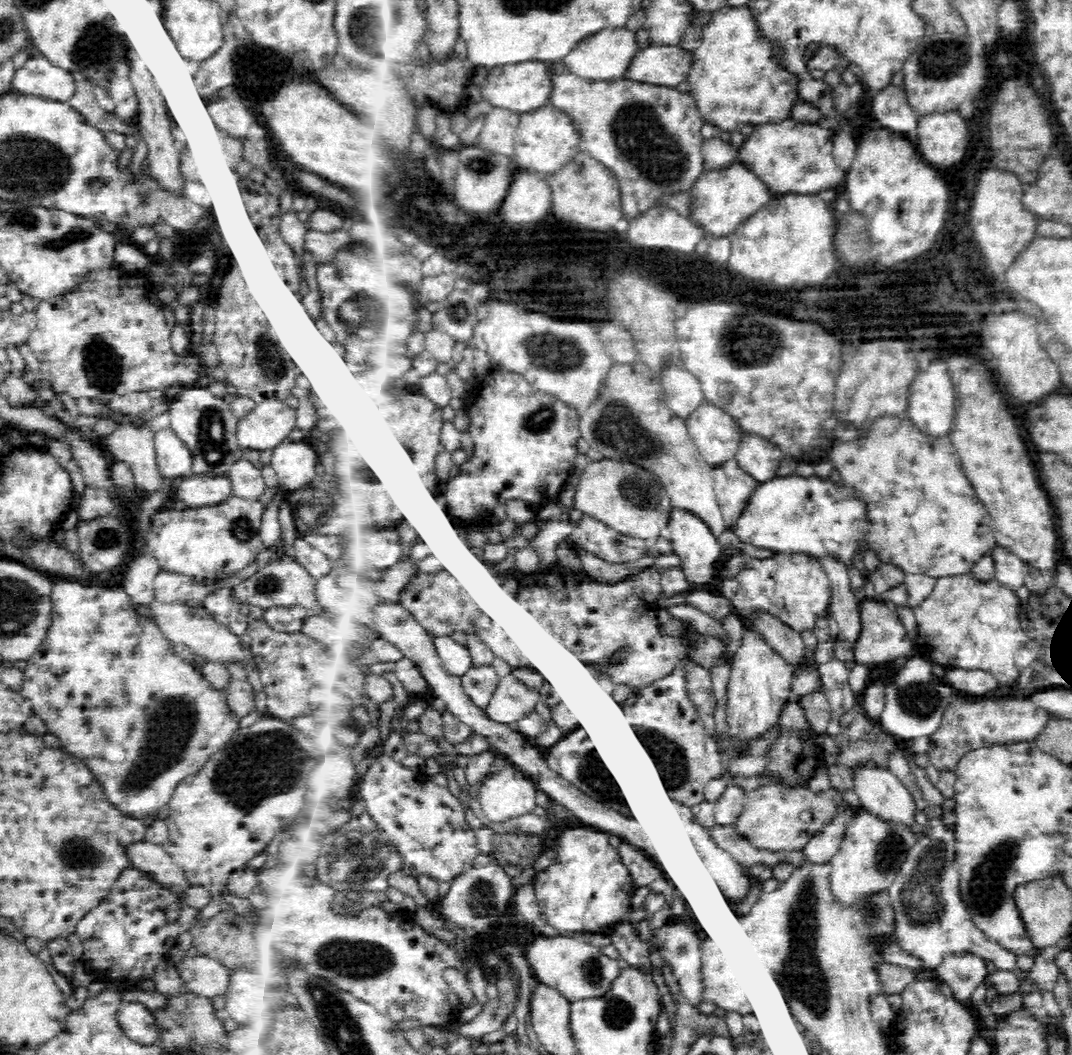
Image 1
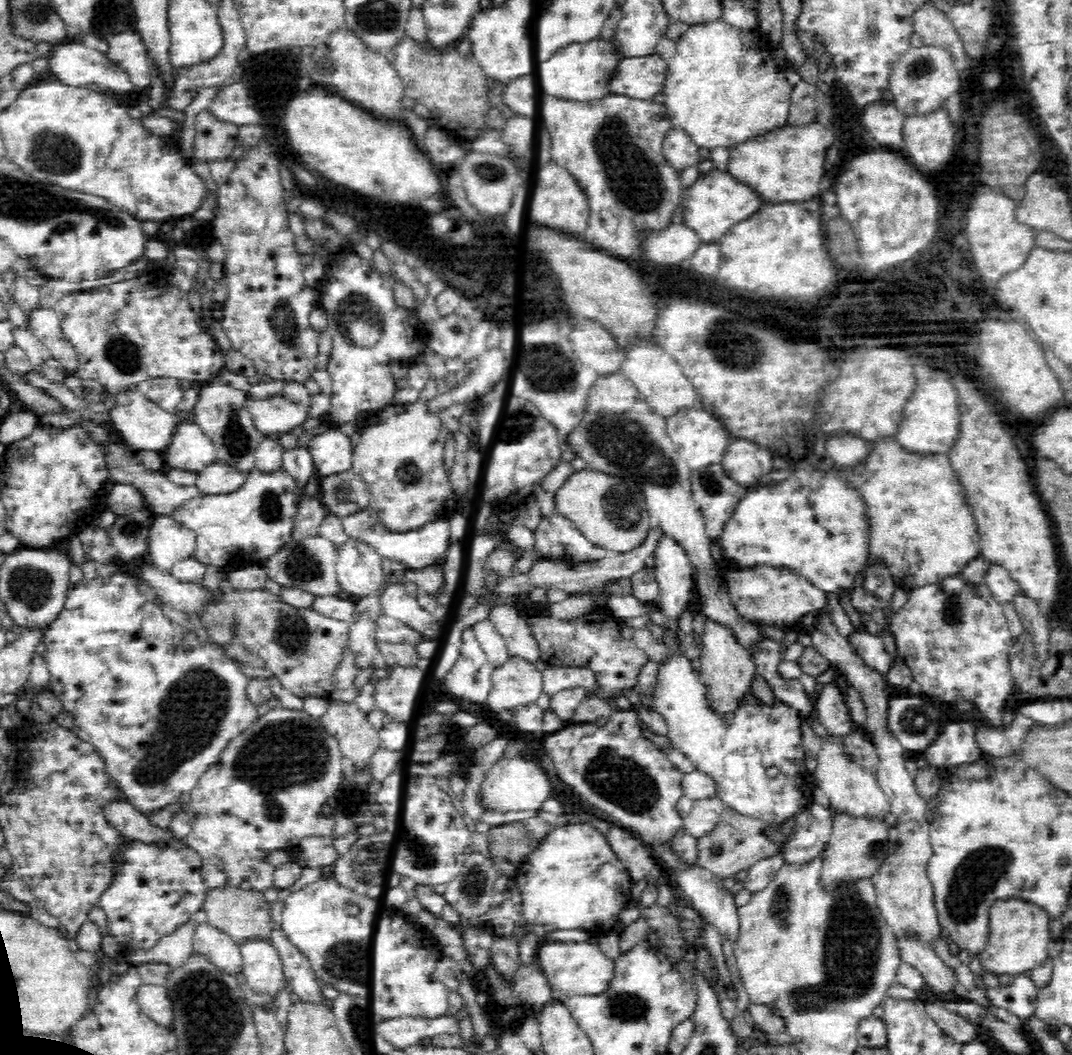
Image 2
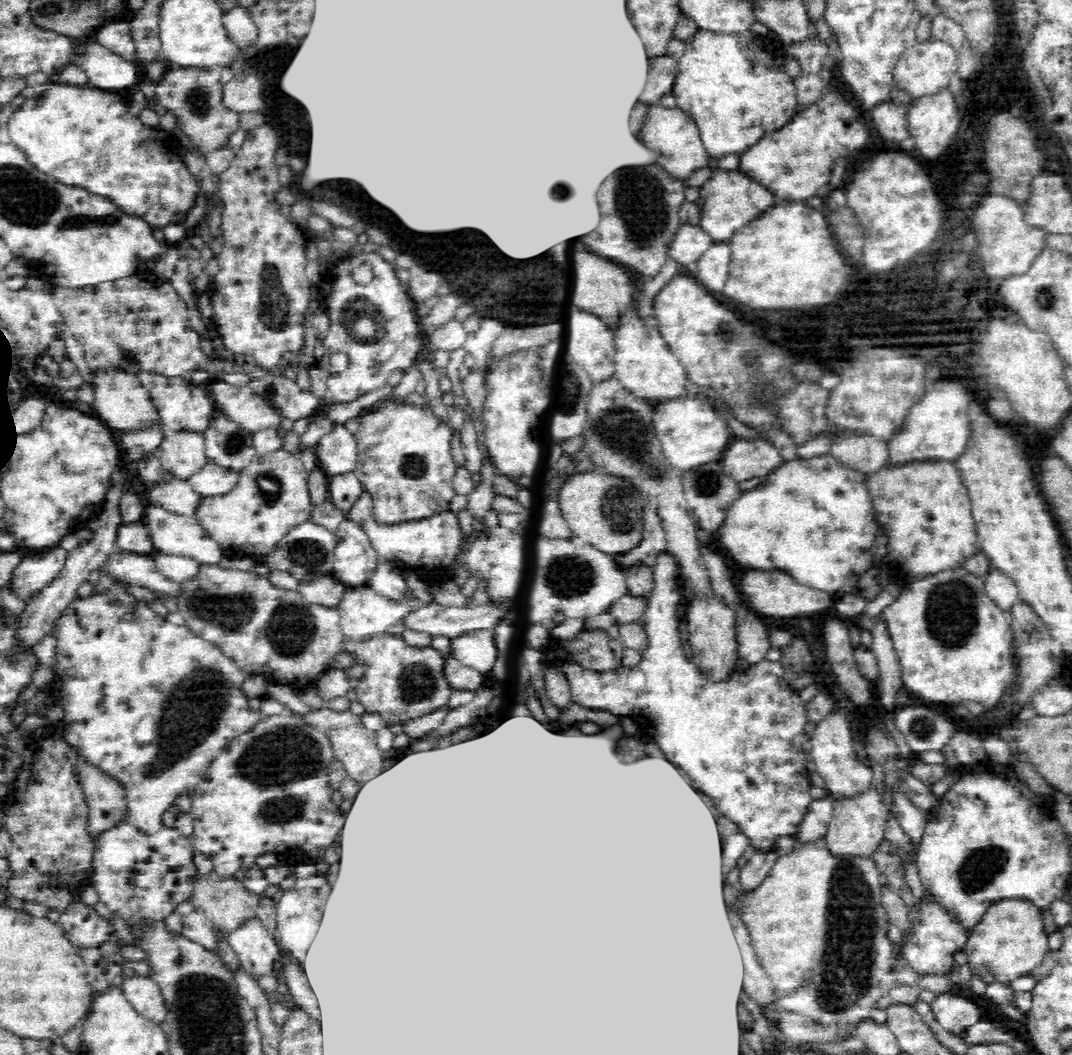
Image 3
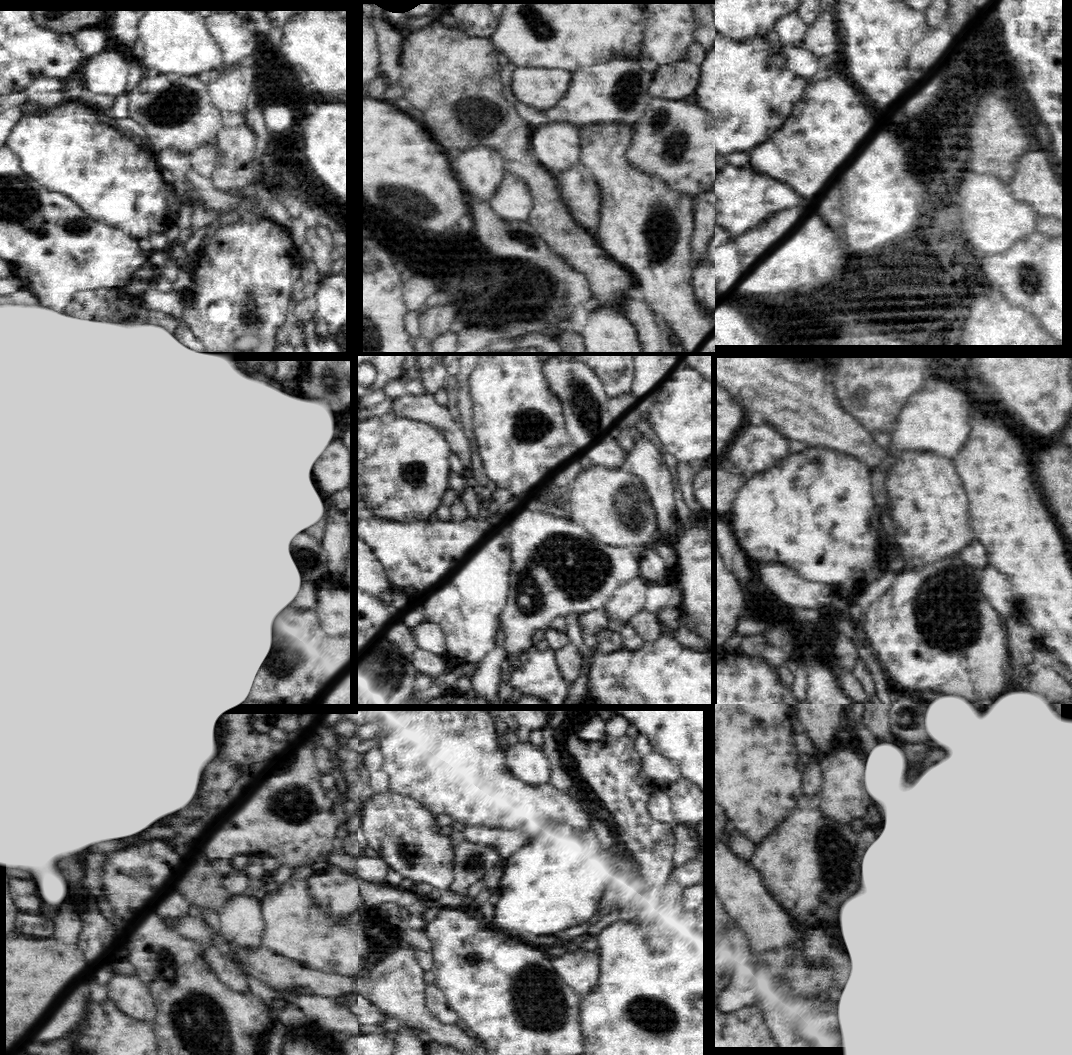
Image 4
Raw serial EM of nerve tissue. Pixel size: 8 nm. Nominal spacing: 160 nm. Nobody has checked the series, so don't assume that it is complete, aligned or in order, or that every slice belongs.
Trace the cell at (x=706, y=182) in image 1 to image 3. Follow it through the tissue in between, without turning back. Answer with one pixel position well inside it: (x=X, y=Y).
(x=729, y=201)

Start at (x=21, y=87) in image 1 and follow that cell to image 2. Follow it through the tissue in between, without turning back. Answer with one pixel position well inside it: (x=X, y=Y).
(x=74, y=64)

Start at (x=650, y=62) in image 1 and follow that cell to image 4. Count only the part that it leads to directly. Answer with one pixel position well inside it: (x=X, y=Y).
(x=679, y=81)

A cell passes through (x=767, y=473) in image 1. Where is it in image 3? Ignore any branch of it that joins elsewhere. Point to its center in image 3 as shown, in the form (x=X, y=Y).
(x=747, y=459)

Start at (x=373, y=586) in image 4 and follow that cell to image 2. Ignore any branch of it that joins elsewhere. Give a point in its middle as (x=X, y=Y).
(x=395, y=601)

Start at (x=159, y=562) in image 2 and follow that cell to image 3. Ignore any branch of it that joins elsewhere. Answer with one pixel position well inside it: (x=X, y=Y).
(x=174, y=534)

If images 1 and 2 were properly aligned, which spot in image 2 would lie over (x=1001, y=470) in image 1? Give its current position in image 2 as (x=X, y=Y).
(x=992, y=478)

